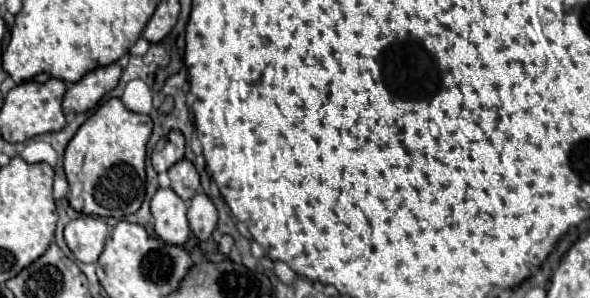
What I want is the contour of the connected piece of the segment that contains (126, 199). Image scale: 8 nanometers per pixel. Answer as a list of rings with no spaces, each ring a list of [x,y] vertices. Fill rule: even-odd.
[[[118,98],[106,100],[76,132],[64,152],[64,172],[70,184],[66,194],[70,206],[88,216],[112,216],[116,220],[134,214],[146,190],[146,144],[152,120],[124,108]]]

